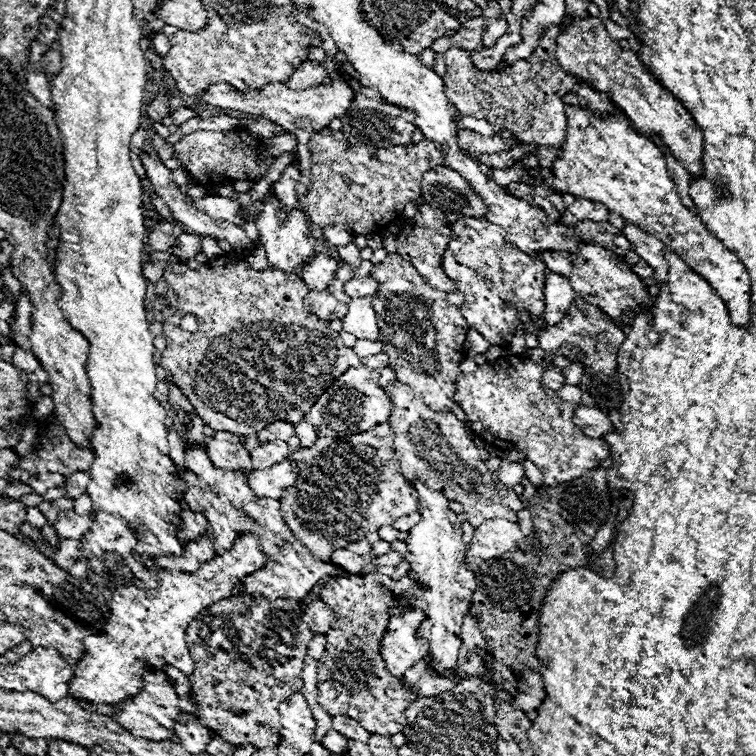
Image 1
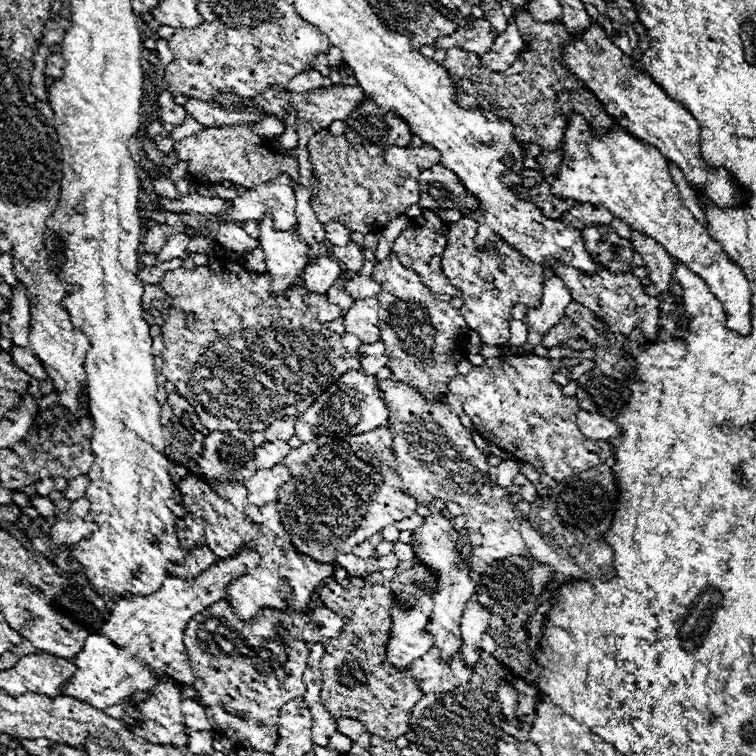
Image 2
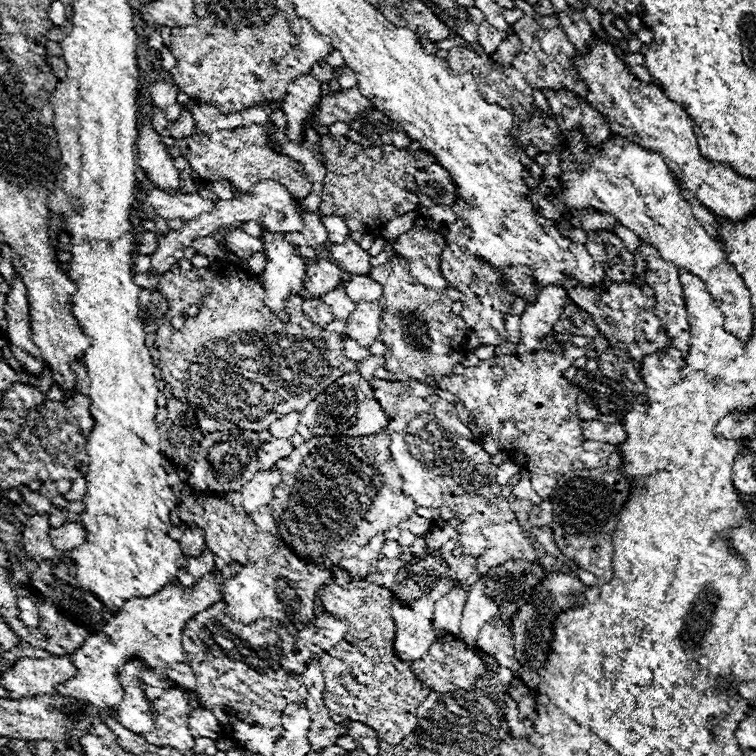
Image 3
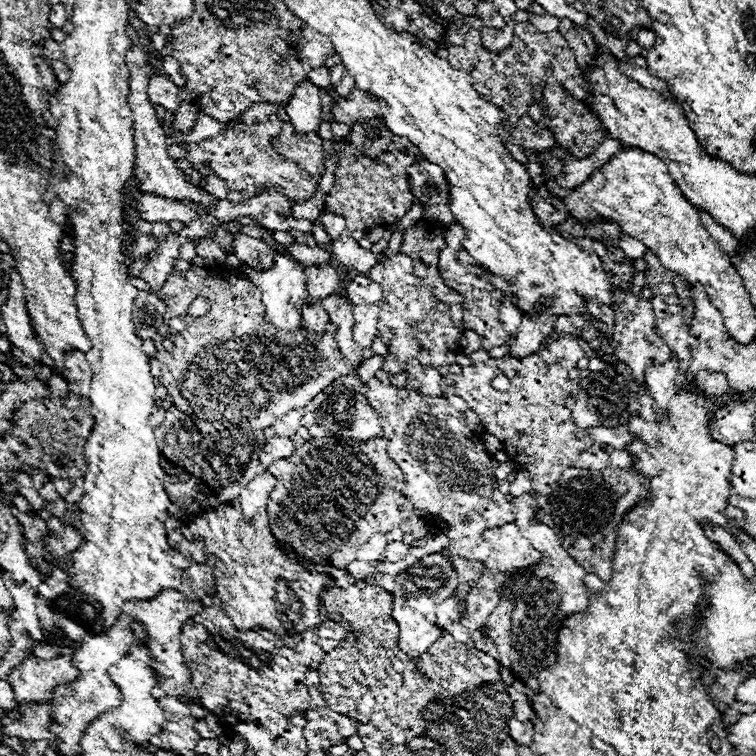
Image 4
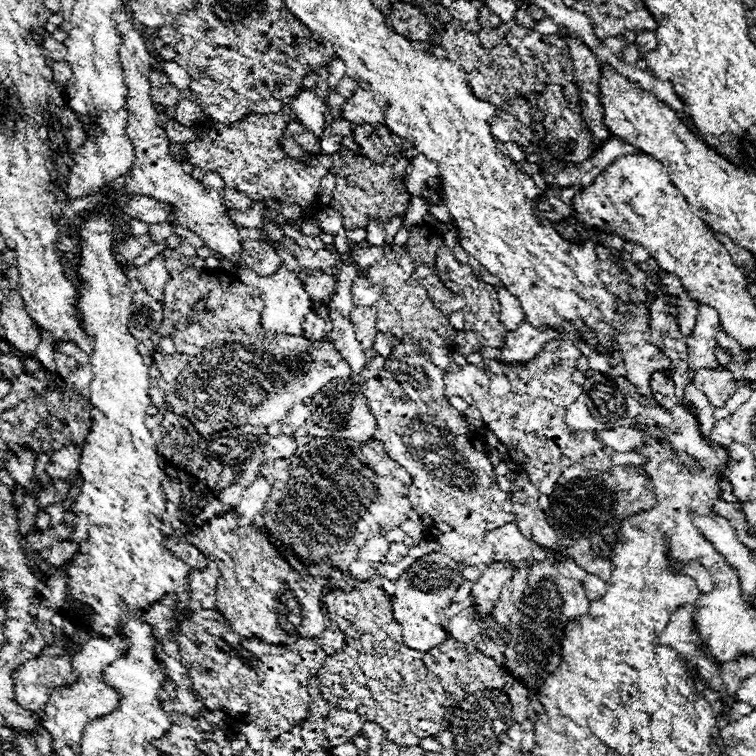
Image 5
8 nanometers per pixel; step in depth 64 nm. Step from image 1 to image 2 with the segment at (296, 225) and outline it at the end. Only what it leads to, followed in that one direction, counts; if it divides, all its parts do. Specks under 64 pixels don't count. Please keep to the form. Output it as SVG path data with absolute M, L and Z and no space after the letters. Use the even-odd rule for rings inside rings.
M264 216L260 224L260 248L266 254L266 272L272 278L270 292L282 294L286 288L300 282L300 274L308 264L308 244L300 242L294 230L274 230L270 218Z

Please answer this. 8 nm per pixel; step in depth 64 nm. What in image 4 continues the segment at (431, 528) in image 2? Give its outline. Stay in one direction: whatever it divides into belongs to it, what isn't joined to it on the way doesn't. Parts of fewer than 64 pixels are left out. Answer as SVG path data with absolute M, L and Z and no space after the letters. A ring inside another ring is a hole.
M454 594L452 598L448 598L446 602L442 602L440 606L438 606L438 626L446 626L448 622L452 622L452 620L456 620L458 616L460 616L460 610L456 608L456 604L458 604L460 600L458 600L458 596Z

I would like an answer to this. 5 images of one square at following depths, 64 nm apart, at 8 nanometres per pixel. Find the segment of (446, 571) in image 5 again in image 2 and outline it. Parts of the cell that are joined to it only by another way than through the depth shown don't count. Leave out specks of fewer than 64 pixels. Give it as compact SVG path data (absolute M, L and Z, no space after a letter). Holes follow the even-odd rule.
M416 564L412 568L400 572L392 580L392 584L390 584L390 590L394 594L394 606L390 610L392 630L390 630L390 640L386 646L386 656L392 666L408 668L414 660L422 658L434 646L434 638L432 638L432 634L426 632L426 624L430 622L430 612L434 606L432 594L436 588L438 588L438 582L436 582L434 574L430 572L430 568L424 564Z

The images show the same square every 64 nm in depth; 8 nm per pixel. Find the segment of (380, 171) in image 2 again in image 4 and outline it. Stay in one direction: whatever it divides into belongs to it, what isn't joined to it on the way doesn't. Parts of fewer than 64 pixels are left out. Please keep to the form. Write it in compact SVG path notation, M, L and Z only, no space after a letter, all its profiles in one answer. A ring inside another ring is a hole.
M334 138L332 148L338 154L338 166L334 172L334 186L324 200L324 208L334 214L342 214L350 232L368 230L372 224L388 226L410 210L414 194L408 186L408 166L412 166L416 160L422 160L422 156L408 156L400 150L392 150L372 160L348 144L346 138Z

